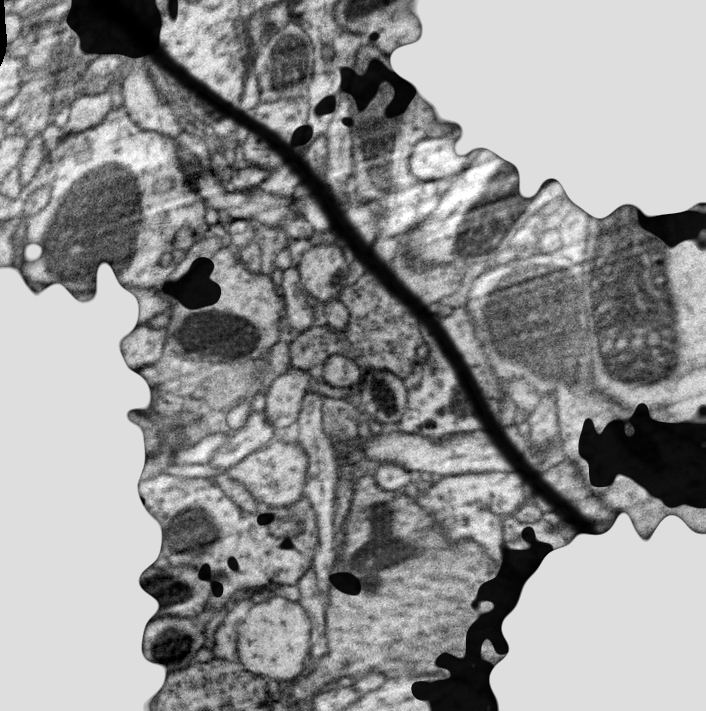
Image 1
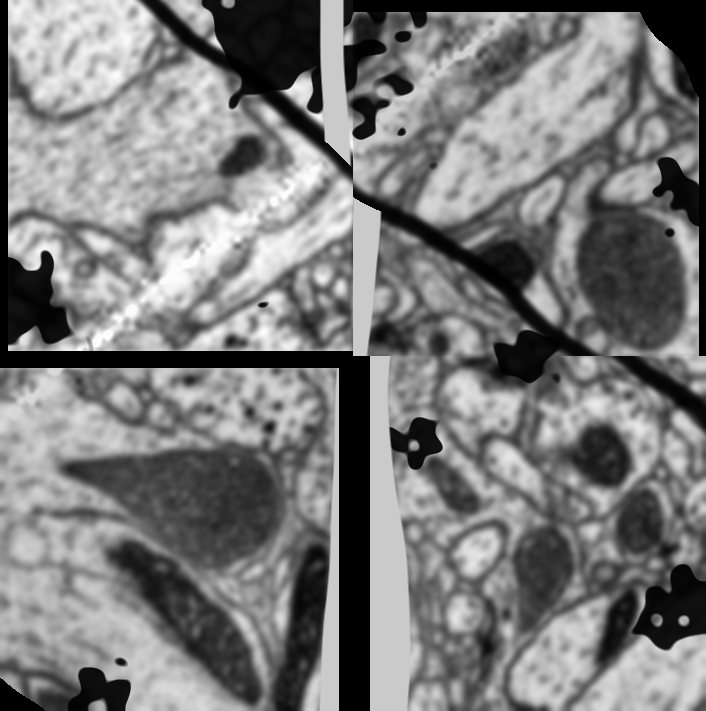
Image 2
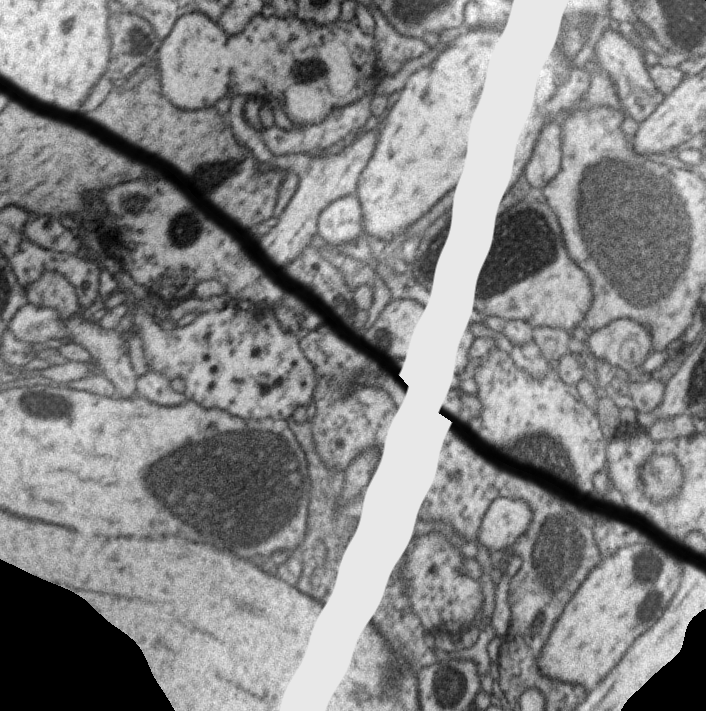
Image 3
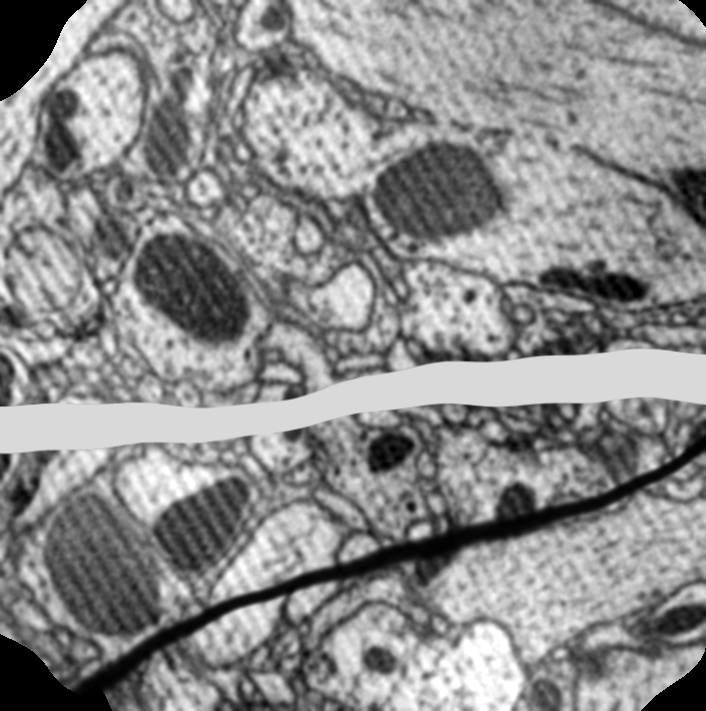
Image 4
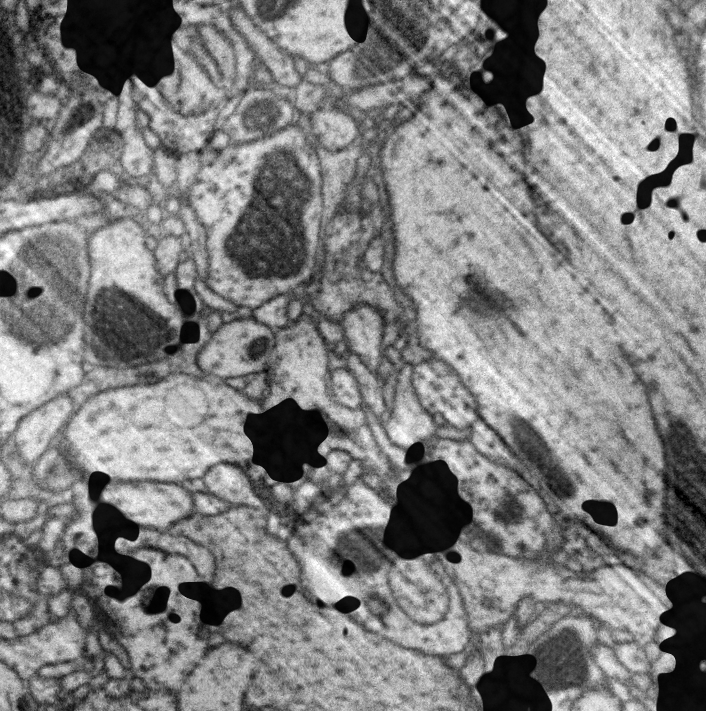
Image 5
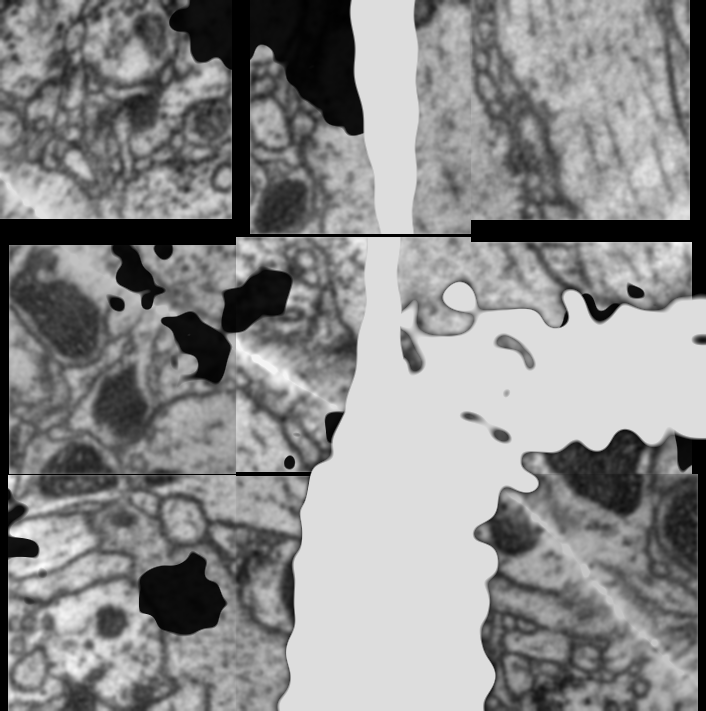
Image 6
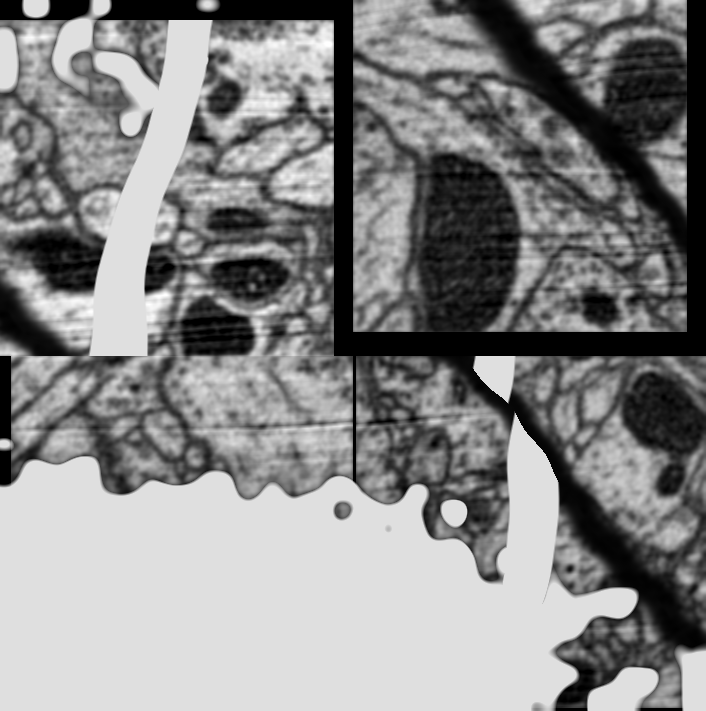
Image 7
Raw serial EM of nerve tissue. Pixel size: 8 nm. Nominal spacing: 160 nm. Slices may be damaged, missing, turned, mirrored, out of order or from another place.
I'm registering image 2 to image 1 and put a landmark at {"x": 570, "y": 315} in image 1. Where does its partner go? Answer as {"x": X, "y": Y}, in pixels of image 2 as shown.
{"x": 178, "y": 538}

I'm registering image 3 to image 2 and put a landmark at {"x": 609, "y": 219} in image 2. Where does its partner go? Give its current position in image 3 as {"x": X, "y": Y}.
{"x": 611, "y": 192}

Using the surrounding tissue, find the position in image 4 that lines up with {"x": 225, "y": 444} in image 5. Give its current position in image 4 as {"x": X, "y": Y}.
{"x": 336, "y": 543}

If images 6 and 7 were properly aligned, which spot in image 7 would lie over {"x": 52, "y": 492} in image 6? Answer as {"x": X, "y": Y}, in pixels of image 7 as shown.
{"x": 278, "y": 246}

